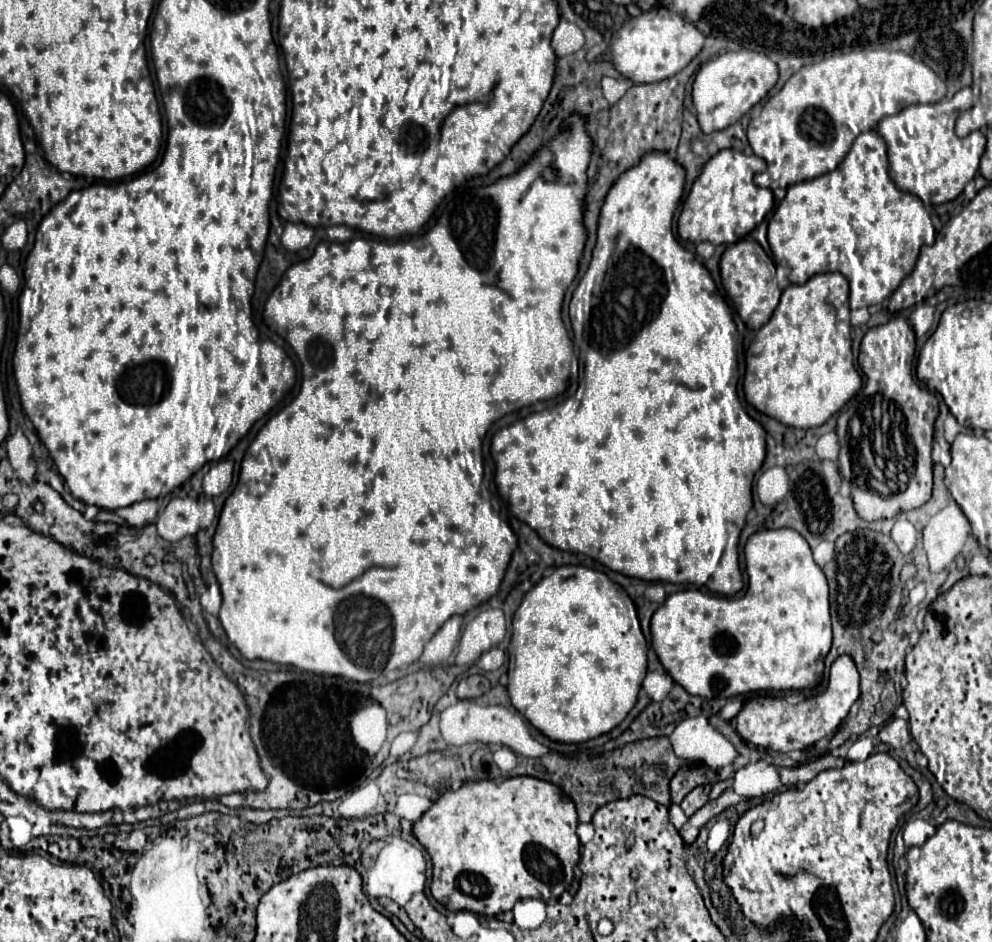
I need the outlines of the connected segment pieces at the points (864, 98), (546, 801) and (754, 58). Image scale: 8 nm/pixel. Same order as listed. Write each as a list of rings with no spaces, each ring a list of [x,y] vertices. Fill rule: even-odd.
[[[881,41],[879,45],[873,45],[873,47],[850,47],[848,50],[842,52],[841,49],[835,49],[833,53],[818,63],[813,63],[813,65],[805,65],[801,67],[795,75],[791,75],[791,79],[783,85],[783,89],[773,95],[765,105],[763,105],[763,113],[759,115],[756,119],[752,120],[747,128],[747,139],[753,153],[757,157],[763,157],[767,163],[767,172],[770,175],[777,175],[779,187],[787,189],[795,183],[801,183],[801,181],[807,181],[807,179],[815,179],[817,175],[825,175],[829,171],[833,171],[833,167],[837,167],[843,157],[847,155],[847,151],[851,149],[853,145],[853,139],[859,135],[859,133],[865,133],[865,131],[871,131],[883,117],[887,115],[895,115],[897,111],[901,111],[905,105],[911,105],[911,103],[937,103],[945,97],[945,83],[921,61],[915,61],[911,55],[903,53],[903,51],[887,51],[887,47],[890,46],[888,41]]]
[[[511,777],[503,781],[469,781],[459,791],[445,791],[439,801],[415,821],[413,833],[433,859],[433,897],[447,911],[471,911],[495,917],[511,911],[517,899],[541,899],[549,903],[571,887],[581,847],[575,833],[577,825],[573,801],[557,785],[533,777]]]
[[[731,51],[707,61],[697,72],[693,83],[692,100],[697,119],[705,133],[725,129],[741,119],[757,105],[777,83],[777,65],[759,51]],[[711,99],[711,105],[707,103]]]

